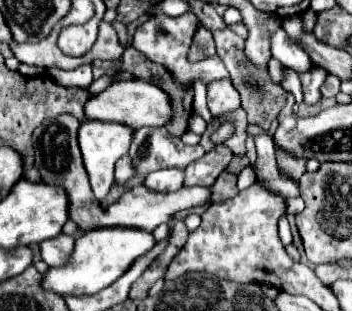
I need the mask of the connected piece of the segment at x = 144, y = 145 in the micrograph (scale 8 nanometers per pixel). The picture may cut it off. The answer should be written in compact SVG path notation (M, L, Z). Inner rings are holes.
M138 128L132 134L132 146L128 154L134 170L140 176L146 176L152 170L162 168L184 170L190 162L204 156L206 150L200 144L182 144L180 138L172 138L164 128Z

